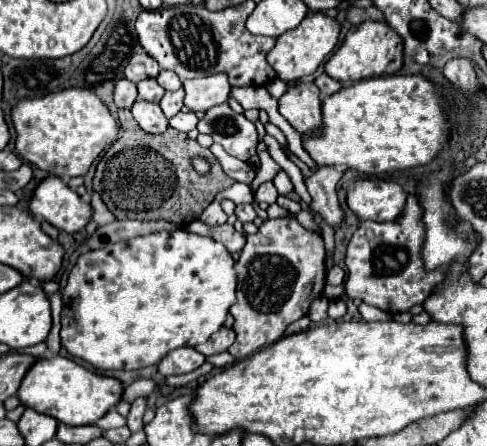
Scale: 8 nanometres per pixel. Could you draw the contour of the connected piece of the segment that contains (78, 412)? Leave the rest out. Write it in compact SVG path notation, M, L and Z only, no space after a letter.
M61 355L41 357L37 367L27 373L29 375L25 375L17 391L21 403L39 413L47 413L65 425L93 425L121 401L125 389L119 379L93 373L73 359Z

